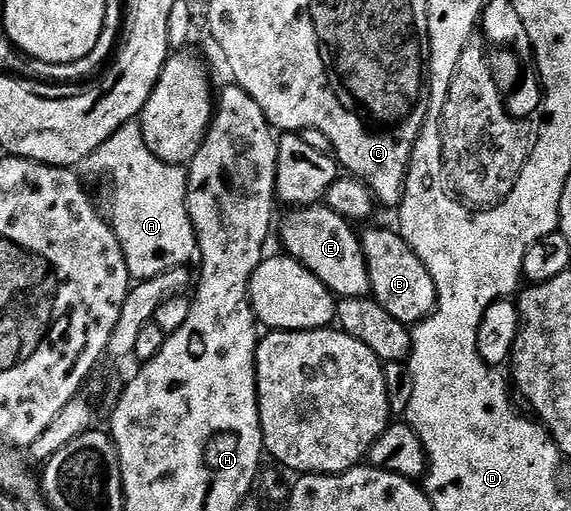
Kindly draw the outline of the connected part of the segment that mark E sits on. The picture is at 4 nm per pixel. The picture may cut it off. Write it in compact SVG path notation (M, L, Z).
M307 206L302 210L295 210L291 217L283 224L282 251L290 255L291 259L300 261L336 297L367 296L371 291L371 280L367 277L367 259L363 256L363 245L360 237L350 223L338 216L332 208L326 206Z

